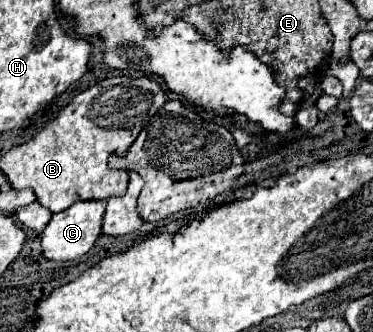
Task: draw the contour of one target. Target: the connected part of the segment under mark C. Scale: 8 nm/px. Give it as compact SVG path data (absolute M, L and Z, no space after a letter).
M78 201L64 213L54 213L50 225L42 233L44 257L56 261L72 261L88 253L102 231L102 217L104 217L104 201Z

